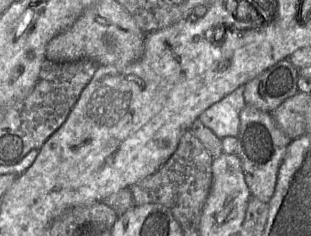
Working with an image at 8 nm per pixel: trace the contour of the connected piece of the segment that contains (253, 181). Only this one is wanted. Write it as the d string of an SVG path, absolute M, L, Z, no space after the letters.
M245 105L240 112L240 128L237 137L240 141L239 157L250 194L268 203L274 194L279 167L292 139L277 126L271 113L250 105Z

